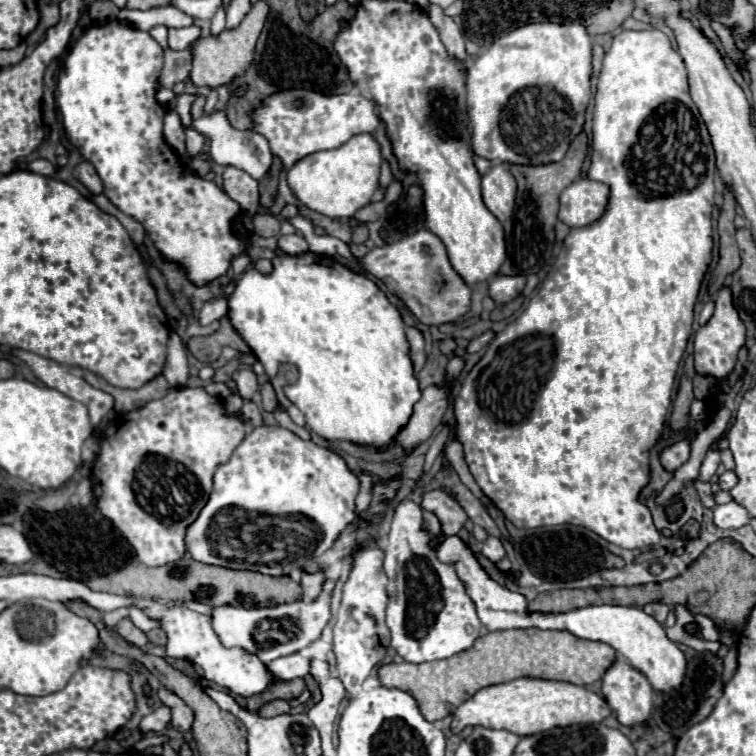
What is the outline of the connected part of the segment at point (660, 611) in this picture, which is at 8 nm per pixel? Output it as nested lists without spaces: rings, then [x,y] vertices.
[[[656,602],[656,604],[646,604],[644,612],[648,612],[650,616],[654,616],[658,622],[664,622],[666,616],[668,616],[668,612],[670,612],[670,608],[666,604],[662,604],[662,602]]]

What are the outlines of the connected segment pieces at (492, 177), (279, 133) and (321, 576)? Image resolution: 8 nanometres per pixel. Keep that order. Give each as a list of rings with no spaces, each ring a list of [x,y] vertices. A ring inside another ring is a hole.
[[[496,164],[488,174],[482,176],[482,198],[488,210],[500,222],[512,216],[516,198],[516,180],[506,164]]]
[[[284,90],[272,94],[254,110],[254,132],[266,136],[272,154],[282,160],[284,168],[290,168],[312,152],[338,148],[356,134],[374,132],[382,122],[374,108],[374,102],[360,94],[324,96],[312,90]]]
[[[300,570],[300,586],[304,590],[304,600],[318,598],[318,594],[322,592],[322,582],[324,580],[326,580],[324,570],[316,570],[316,572]]]

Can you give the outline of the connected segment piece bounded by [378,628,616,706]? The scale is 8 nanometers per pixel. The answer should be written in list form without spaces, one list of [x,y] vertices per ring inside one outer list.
[[[502,630],[502,632],[488,632],[484,638],[480,636],[470,650],[464,650],[462,654],[456,654],[454,658],[446,660],[434,660],[434,662],[424,662],[424,664],[384,664],[378,668],[378,678],[382,686],[386,688],[398,688],[416,698],[416,702],[422,704],[438,704],[438,702],[448,702],[452,706],[462,704],[466,698],[474,696],[480,688],[492,686],[492,684],[502,684],[510,682],[522,676],[528,678],[544,678],[544,680],[564,680],[572,682],[578,686],[588,686],[594,684],[596,680],[602,678],[602,674],[608,670],[612,660],[616,658],[614,650],[602,642],[592,642],[592,640],[578,640],[570,632],[552,632],[552,630]]]

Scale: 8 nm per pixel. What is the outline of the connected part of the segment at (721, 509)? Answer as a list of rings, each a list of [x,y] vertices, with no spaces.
[[[734,501],[728,504],[716,504],[714,508],[714,524],[718,528],[742,528],[750,524],[750,520],[752,520],[750,514]]]

